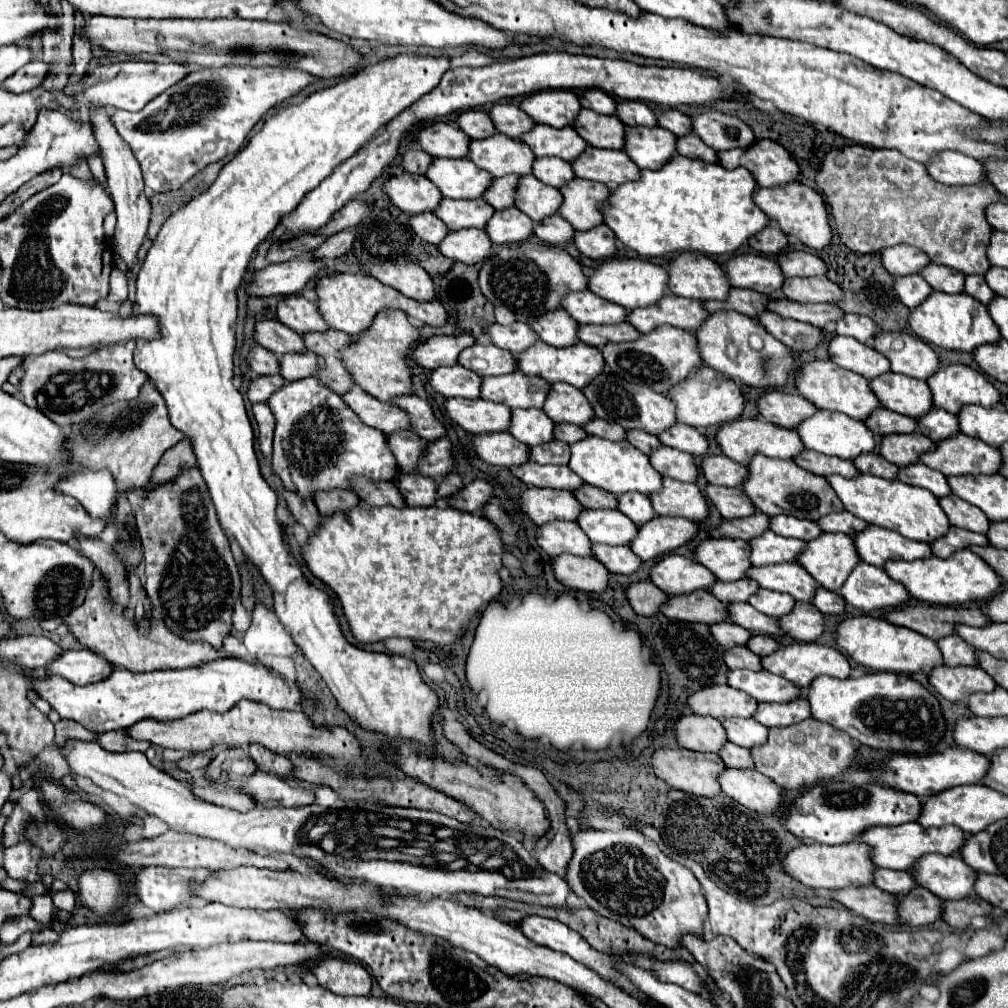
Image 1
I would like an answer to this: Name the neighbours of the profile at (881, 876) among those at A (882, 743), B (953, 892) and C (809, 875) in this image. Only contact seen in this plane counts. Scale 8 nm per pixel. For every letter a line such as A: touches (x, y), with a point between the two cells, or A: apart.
A: apart
B: touches (912, 878)
C: touches (872, 875)

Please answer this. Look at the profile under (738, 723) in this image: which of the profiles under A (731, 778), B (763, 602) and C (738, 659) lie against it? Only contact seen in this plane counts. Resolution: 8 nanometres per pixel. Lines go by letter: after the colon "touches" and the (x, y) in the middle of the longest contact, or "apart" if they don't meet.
A: apart
B: apart
C: apart

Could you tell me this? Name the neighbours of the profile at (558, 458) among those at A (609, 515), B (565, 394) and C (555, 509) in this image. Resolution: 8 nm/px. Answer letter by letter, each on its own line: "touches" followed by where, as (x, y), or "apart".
A: apart
B: apart
C: apart

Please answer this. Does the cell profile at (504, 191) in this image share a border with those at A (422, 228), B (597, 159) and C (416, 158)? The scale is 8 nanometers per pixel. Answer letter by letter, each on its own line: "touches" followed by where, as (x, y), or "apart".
A: apart
B: apart
C: apart

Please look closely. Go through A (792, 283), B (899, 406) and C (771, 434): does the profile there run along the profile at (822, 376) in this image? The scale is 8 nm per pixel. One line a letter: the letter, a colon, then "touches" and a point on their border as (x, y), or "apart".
A: apart
B: touches (873, 393)
C: apart

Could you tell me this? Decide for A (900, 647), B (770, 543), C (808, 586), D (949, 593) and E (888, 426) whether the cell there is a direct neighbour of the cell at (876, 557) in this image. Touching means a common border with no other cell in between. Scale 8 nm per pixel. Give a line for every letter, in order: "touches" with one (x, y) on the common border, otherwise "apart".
A: apart
B: apart
C: apart
D: touches (906, 560)
E: apart

